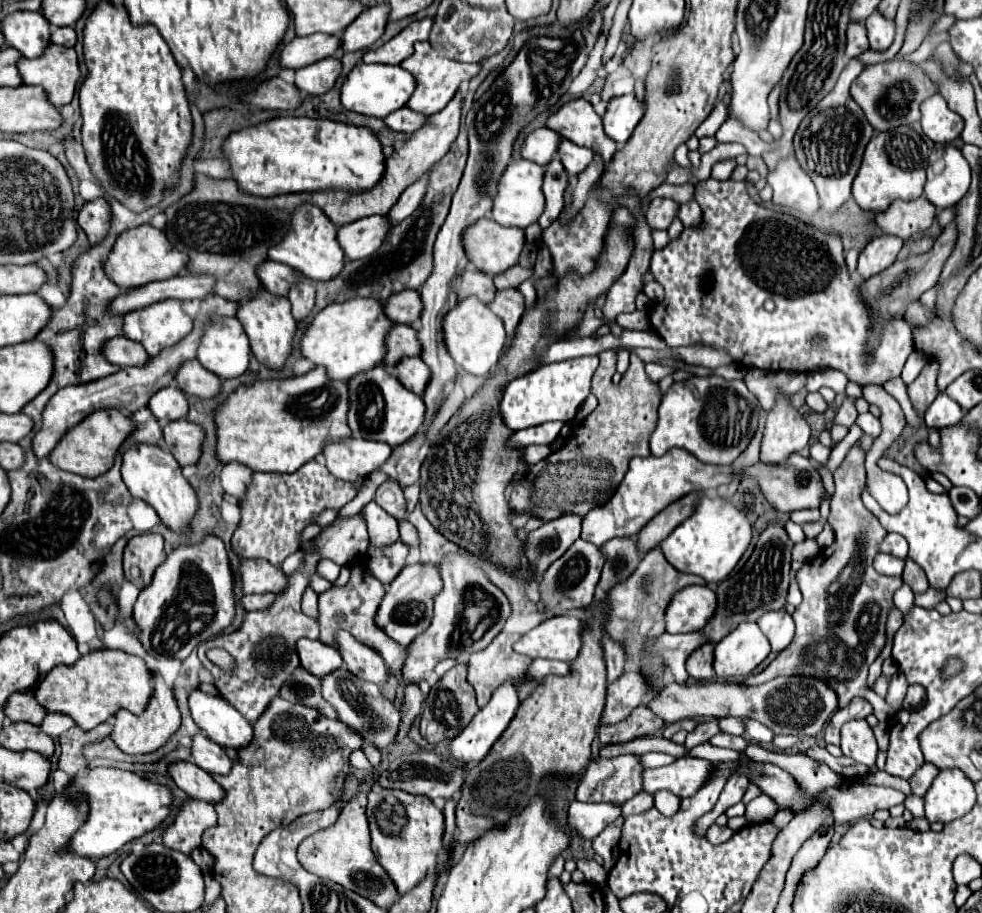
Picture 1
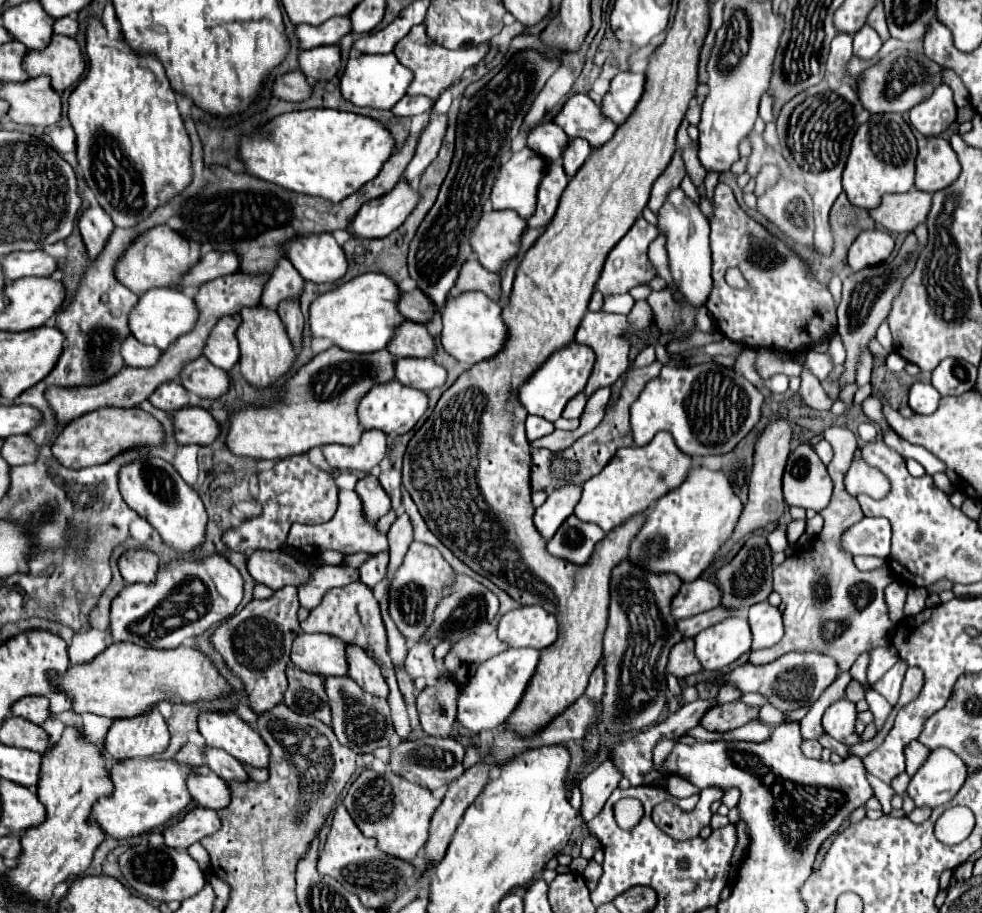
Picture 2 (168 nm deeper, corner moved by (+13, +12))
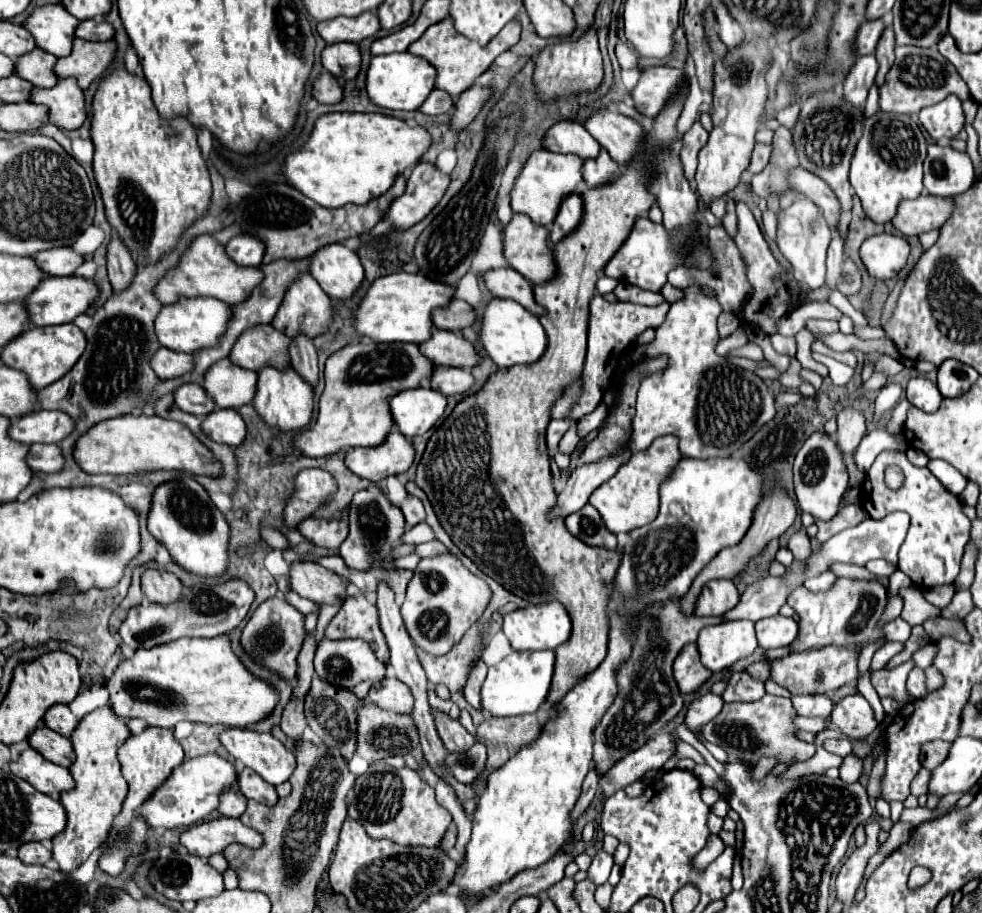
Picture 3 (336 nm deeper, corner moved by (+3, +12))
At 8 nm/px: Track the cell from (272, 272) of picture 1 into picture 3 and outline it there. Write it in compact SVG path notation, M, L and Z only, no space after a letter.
M300 273L286 291L280 309L272 319L272 325L288 337L296 333L316 337L328 329L330 321L330 297L320 289L310 273Z

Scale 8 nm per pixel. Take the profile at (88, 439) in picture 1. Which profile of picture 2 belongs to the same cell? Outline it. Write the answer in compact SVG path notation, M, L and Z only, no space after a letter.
M106 407L70 421L54 441L52 453L64 467L82 469L82 467L108 463L112 457L130 449L160 447L160 445L164 445L164 427L150 413L142 411L140 407L134 409Z

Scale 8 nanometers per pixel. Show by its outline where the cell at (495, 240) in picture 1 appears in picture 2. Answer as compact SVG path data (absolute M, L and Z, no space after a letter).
M516 211L484 213L470 239L480 263L492 271L502 273L504 265L520 251L520 237L526 229L526 219Z

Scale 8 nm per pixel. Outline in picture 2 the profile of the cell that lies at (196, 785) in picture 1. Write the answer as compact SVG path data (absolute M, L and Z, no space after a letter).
M198 767L188 781L190 795L198 801L198 805L220 811L230 803L230 787L226 781L222 781L212 769Z

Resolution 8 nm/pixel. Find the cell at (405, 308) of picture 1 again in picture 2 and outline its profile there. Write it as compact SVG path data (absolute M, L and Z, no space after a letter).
M414 289L410 293L402 293L402 297L398 301L398 309L402 311L402 315L406 319L410 319L414 323L428 323L438 313L434 303L420 289Z

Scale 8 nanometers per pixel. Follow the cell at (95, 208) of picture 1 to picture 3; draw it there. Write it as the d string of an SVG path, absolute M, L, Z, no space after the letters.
M116 233L112 235L112 239L108 243L106 263L108 263L108 277L112 283L112 289L118 293L124 287L128 287L136 273L136 263L132 261L128 247L120 241L120 237L116 237Z

